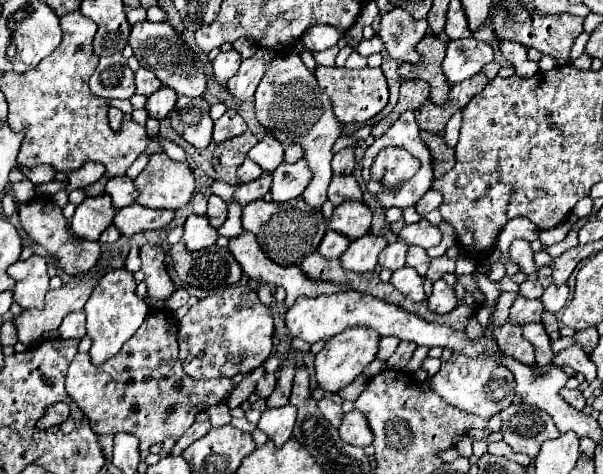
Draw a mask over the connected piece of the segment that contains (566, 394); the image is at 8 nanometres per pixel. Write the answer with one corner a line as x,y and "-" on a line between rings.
562,388
560,394
562,394
562,398
564,398
570,406
574,406
576,410
582,410
582,408
586,406
586,400
584,400
584,396
582,396
580,390
568,390
568,388

